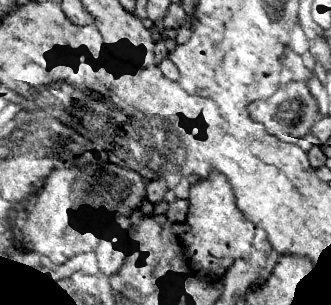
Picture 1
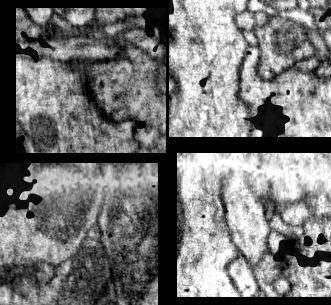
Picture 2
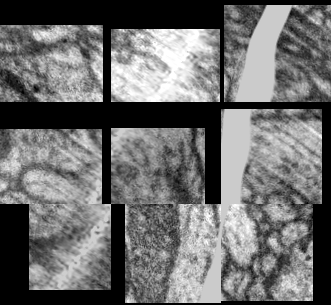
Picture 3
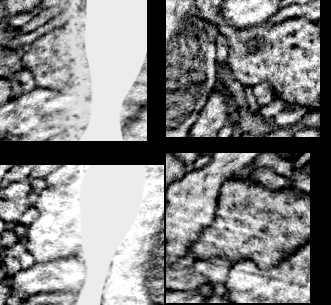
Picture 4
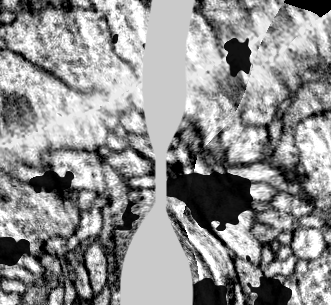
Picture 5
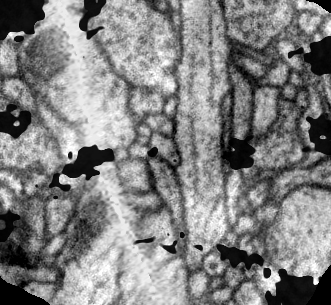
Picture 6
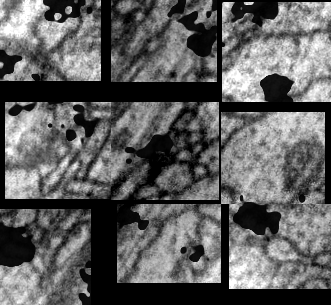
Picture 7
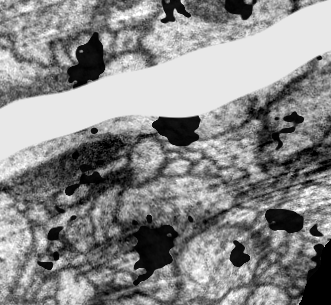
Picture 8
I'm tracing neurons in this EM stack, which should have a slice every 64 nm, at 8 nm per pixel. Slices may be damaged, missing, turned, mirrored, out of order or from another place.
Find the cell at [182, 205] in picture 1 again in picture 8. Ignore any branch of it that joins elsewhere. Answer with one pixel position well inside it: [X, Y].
[205, 166]

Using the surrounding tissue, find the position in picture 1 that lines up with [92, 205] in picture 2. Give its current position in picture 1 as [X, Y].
[116, 174]

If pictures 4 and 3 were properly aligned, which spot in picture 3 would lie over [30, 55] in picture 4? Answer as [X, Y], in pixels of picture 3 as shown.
[300, 88]

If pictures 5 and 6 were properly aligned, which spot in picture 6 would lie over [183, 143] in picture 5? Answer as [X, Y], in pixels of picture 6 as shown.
[171, 173]

